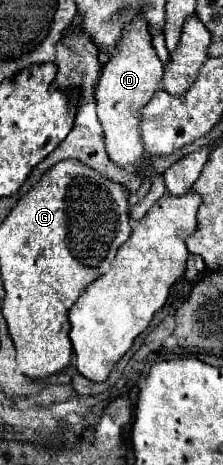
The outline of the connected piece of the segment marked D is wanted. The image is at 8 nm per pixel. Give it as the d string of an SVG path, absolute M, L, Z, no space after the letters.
M136 18L130 30L124 32L124 40L120 40L120 50L102 66L102 76L96 86L98 120L104 128L106 152L108 158L120 168L136 166L144 158L144 146L140 138L140 112L156 94L162 74L164 66L152 46L152 38L148 38L144 20Z

